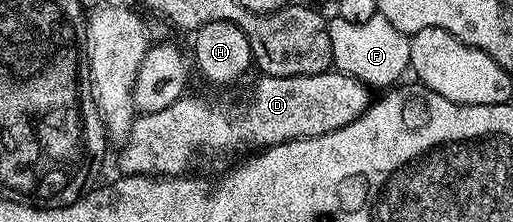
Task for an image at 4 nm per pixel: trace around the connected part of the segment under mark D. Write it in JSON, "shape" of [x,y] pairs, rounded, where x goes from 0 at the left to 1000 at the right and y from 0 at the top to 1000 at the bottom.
{"shape":[[[634,324],[630,333],[606,333],[604,342],[507,342],[501,347],[499,392],[491,405],[483,459],[402,459],[394,441],[372,441],[361,432],[349,441],[339,468],[331,468],[331,486],[316,486],[316,505],[292,505],[290,514],[273,514],[259,545],[257,572],[250,586],[250,617],[240,626],[234,676],[234,748],[244,788],[251,784],[287,784],[292,802],[339,802],[361,779],[359,766],[374,730],[380,694],[390,694],[396,676],[460,676],[466,658],[483,658],[493,640],[499,667],[520,667],[524,658],[540,658],[552,640],[565,631],[589,631],[591,622],[610,622],[612,613],[635,613],[635,595],[651,595],[659,577],[674,577],[674,559],[682,559],[690,541],[698,541],[698,523],[706,523],[717,500],[721,473],[719,392],[708,369],[700,369],[694,351],[684,351],[661,324]]]}

